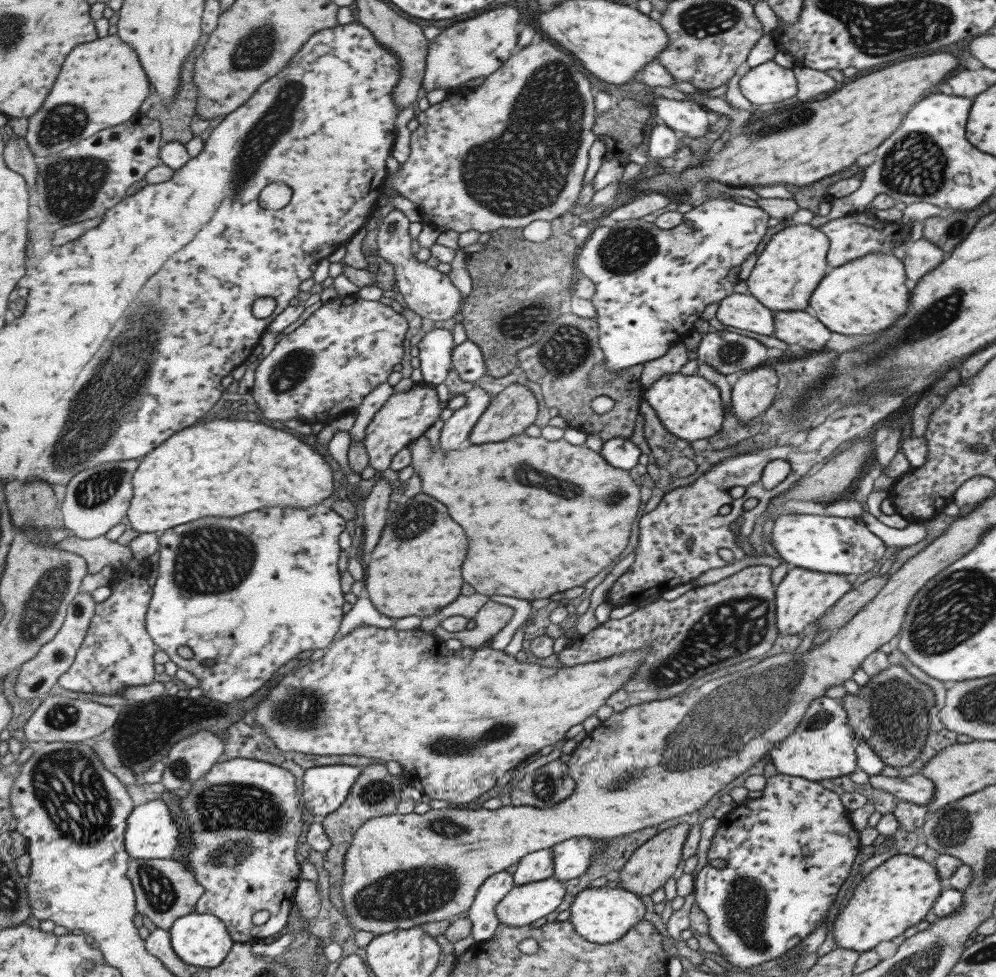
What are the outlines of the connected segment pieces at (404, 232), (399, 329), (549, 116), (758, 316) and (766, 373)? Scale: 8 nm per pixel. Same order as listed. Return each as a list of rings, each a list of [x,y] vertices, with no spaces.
[[[393,209],[383,217],[380,217],[377,224],[377,253],[381,258],[390,262],[394,268],[394,281],[398,291],[402,294],[406,306],[420,316],[429,318],[433,322],[437,320],[449,320],[460,310],[459,304],[462,296],[459,290],[449,281],[444,273],[425,265],[423,261],[417,261],[409,252],[409,222],[405,215],[398,209]]]
[[[356,295],[334,297],[307,315],[293,331],[283,335],[255,366],[249,402],[267,420],[326,422],[340,414],[355,411],[361,399],[377,385],[386,382],[391,368],[401,362],[401,342],[406,330],[405,319],[379,301],[363,300]]]
[[[537,36],[533,39],[533,42],[530,42],[525,47],[517,48],[495,72],[491,72],[491,76],[484,76],[483,82],[479,86],[471,88],[469,92],[463,92],[461,98],[459,96],[449,96],[442,102],[429,105],[428,108],[420,111],[418,116],[416,116],[418,126],[410,132],[409,156],[395,173],[391,174],[389,178],[385,178],[384,187],[386,187],[386,184],[387,186],[390,184],[399,195],[412,202],[416,206],[415,210],[420,214],[421,220],[419,221],[421,223],[432,226],[439,233],[448,230],[456,233],[473,230],[481,234],[491,233],[498,229],[522,230],[534,220],[550,222],[556,216],[574,212],[572,208],[574,208],[575,202],[579,204],[577,198],[579,198],[583,175],[587,168],[587,150],[596,141],[596,136],[591,132],[591,128],[594,128],[596,121],[596,113],[593,111],[594,98],[592,98],[591,88],[589,88],[591,84],[577,70],[575,62],[567,54],[563,54],[559,48],[555,48],[549,42],[537,42],[537,40],[541,39]]]
[[[747,292],[731,293],[719,301],[715,317],[724,326],[770,336],[774,332],[772,311]]]
[[[773,364],[739,373],[731,386],[731,411],[739,424],[749,424],[763,414],[775,396],[778,378]]]

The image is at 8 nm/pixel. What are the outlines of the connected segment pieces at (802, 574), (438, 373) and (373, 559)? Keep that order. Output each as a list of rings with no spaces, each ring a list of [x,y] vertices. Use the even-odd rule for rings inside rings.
[[[791,568],[774,592],[775,624],[778,632],[800,635],[804,631],[804,626],[816,621],[849,589],[851,584],[843,574],[823,574],[803,568]]]
[[[434,328],[425,331],[416,344],[420,360],[422,380],[435,386],[443,382],[447,371],[451,369],[450,359],[452,348],[451,331],[443,328]]]
[[[422,493],[411,499],[403,499],[397,510],[388,514],[374,550],[370,552],[363,595],[370,600],[379,614],[392,619],[432,615],[460,595],[463,581],[459,564],[465,558],[465,548],[467,540],[463,536],[463,530],[449,518],[447,508],[443,504]]]

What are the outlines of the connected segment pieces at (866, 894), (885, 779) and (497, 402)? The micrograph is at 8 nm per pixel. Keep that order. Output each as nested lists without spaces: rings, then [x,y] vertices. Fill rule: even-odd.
[[[897,853],[885,859],[877,868],[863,876],[855,885],[851,899],[833,922],[832,935],[837,948],[869,952],[880,942],[903,935],[925,919],[939,896],[941,884],[934,866],[921,857]]]
[[[921,773],[905,778],[877,774],[869,776],[867,783],[873,788],[886,790],[900,801],[911,804],[927,805],[934,795],[934,784]]]
[[[508,382],[503,390],[489,399],[485,410],[469,432],[469,442],[471,445],[487,444],[503,442],[511,436],[519,436],[530,424],[533,424],[535,414],[537,414],[537,403],[529,389],[515,382]]]

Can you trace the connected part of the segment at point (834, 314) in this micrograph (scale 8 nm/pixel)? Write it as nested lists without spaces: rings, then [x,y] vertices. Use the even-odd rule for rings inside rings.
[[[874,252],[833,268],[809,298],[813,316],[831,332],[845,336],[867,336],[891,326],[907,308],[909,292],[905,288],[902,261],[891,253]]]

